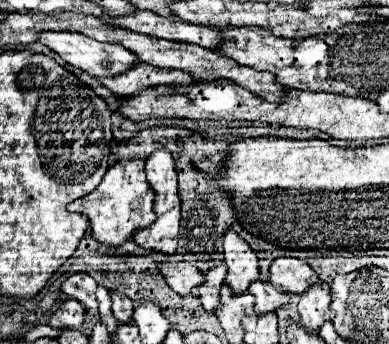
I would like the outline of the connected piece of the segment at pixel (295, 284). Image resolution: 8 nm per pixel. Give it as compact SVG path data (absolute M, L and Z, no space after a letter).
M276 258L270 266L270 282L286 294L302 294L314 284L320 284L316 272L296 258Z

